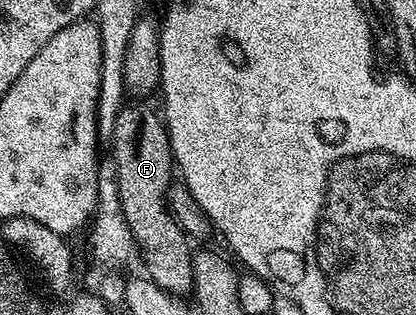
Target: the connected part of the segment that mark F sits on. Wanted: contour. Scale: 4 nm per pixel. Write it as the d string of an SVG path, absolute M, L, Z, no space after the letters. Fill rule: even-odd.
M147 119L139 127L135 143L119 155L119 183L123 186L123 208L121 214L131 236L135 238L138 254L143 254L147 266L146 278L155 282L161 289L178 297L192 290L194 265L193 248L187 244L177 220L167 208L167 186L173 175L173 152L169 146L167 133L162 122ZM160 123L160 124L159 124Z

